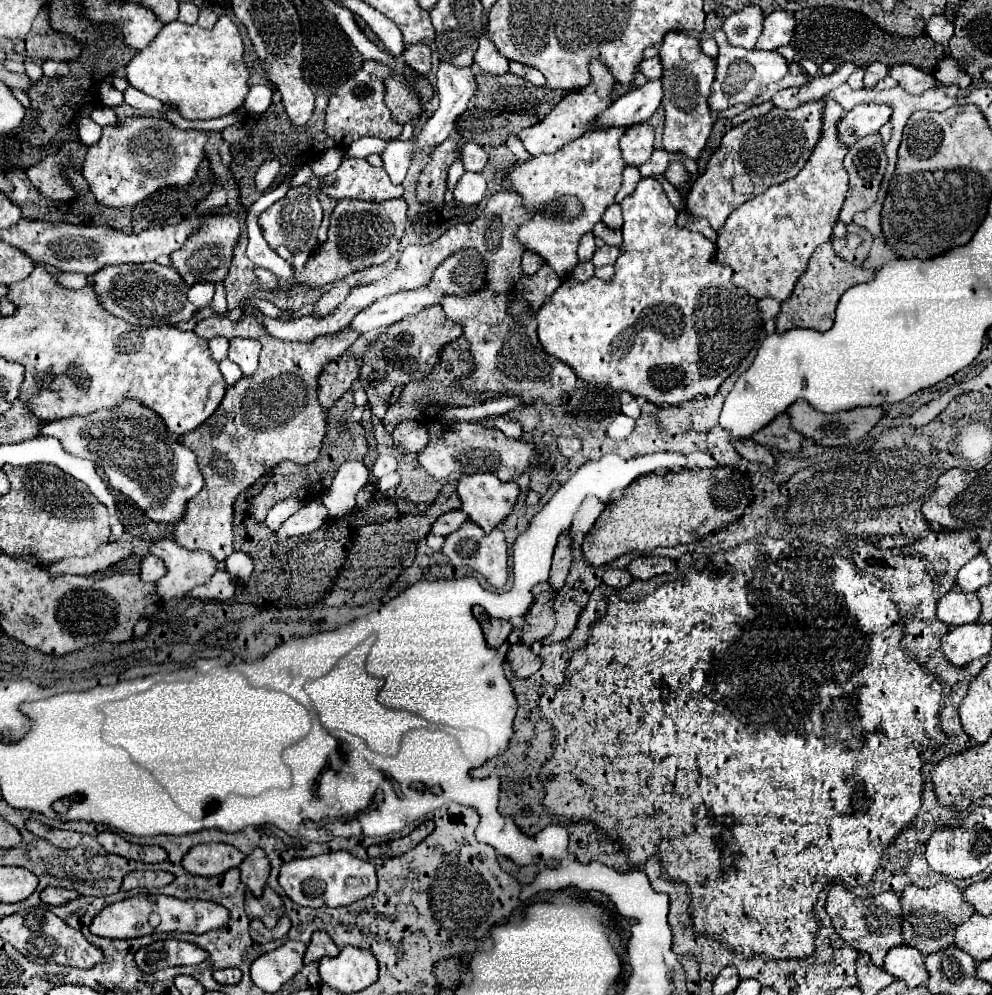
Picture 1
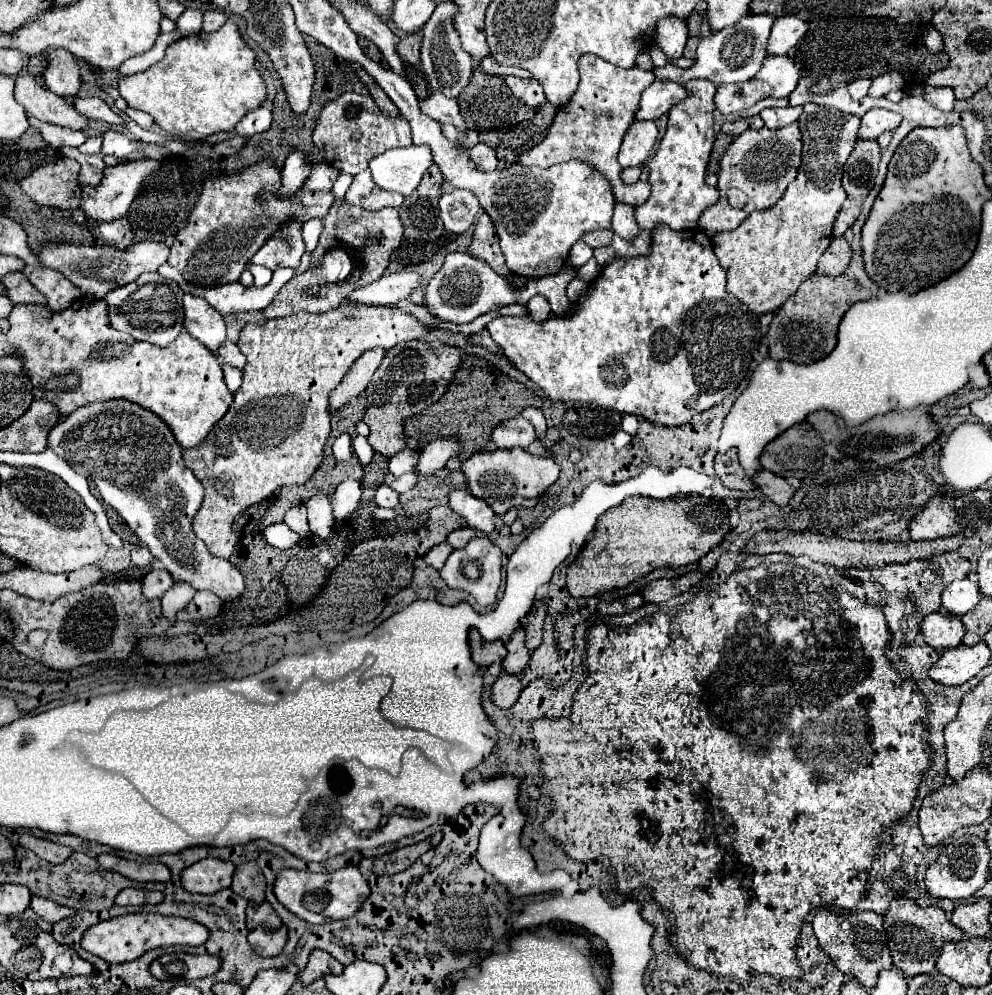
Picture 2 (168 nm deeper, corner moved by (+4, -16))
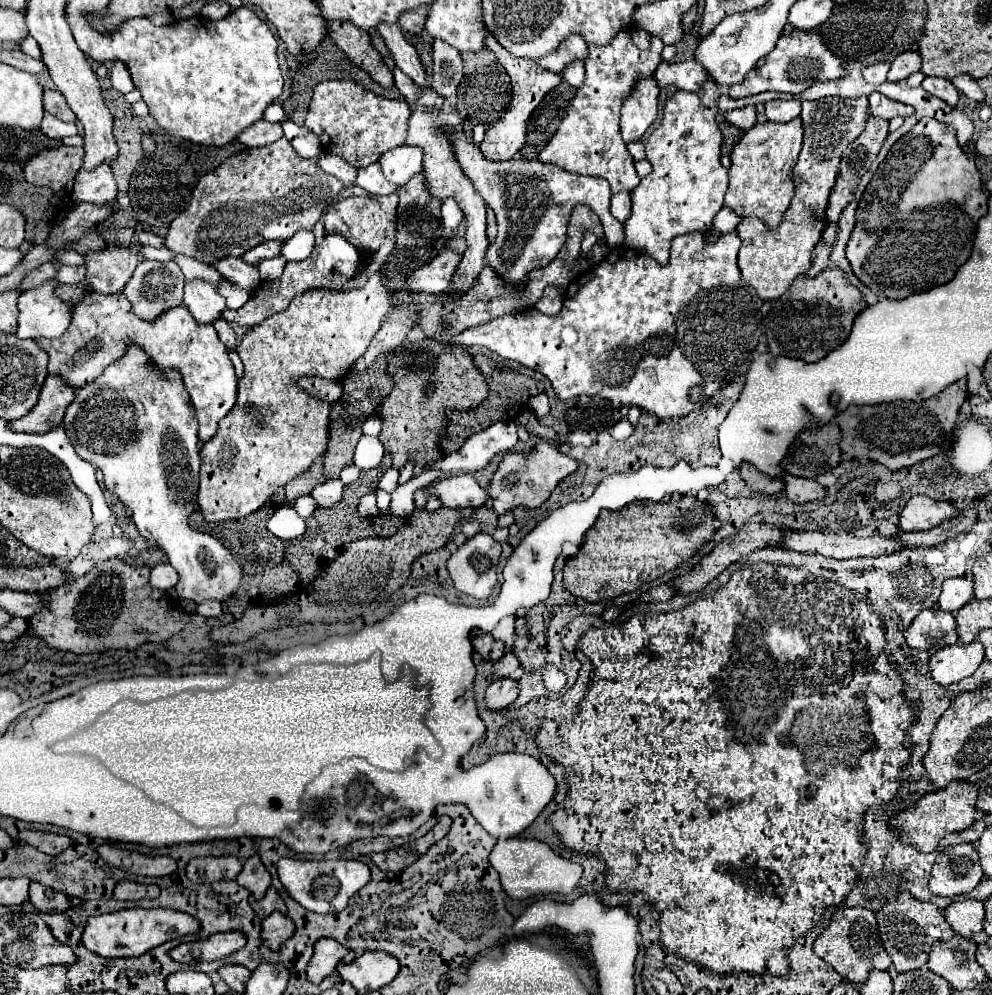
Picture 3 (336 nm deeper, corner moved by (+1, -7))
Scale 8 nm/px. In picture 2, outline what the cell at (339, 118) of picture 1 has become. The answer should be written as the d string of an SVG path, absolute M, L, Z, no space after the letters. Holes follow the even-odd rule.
M348 92L334 102L328 102L318 118L314 128L314 144L324 152L324 158L330 166L338 168L344 174L360 174L368 168L368 160L396 146L410 146L412 136L406 120L394 120L384 116L372 96L362 96L356 92ZM354 132L360 132L360 140L354 142Z

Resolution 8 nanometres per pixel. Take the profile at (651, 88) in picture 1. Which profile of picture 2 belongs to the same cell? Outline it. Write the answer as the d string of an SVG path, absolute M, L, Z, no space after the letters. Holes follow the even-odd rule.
M654 82L642 92L640 108L636 112L636 122L646 120L658 120L662 114L666 114L674 104L678 104L686 96L686 90L680 84L672 82Z

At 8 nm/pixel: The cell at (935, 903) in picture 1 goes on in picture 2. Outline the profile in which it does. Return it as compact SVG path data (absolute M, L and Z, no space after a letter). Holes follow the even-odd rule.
M908 898L892 900L888 912L884 914L884 930L888 936L892 962L904 972L906 978L936 970L940 948L944 948L946 942L956 942L964 938L964 932L960 932L960 928L948 920L946 912L940 906L920 908L914 900Z

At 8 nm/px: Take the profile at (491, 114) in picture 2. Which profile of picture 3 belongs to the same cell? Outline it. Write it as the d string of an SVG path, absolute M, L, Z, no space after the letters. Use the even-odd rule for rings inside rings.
M483 47L477 53L463 53L461 59L463 59L465 77L457 89L457 111L463 119L465 133L469 135L477 123L485 125L499 119L499 115L503 115L505 111L503 103L511 99L511 85L507 81L505 69L499 63L495 63L495 57L487 47ZM483 101L489 101L489 103L483 103Z

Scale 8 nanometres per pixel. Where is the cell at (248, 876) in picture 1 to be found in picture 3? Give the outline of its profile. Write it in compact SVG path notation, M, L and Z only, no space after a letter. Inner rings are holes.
M253 855L253 857L249 857L249 859L245 861L245 867L243 867L243 871L239 873L237 883L239 883L241 887L249 889L255 899L263 899L267 887L271 885L271 875L269 875L269 871L265 869L265 865L261 863L259 855Z

